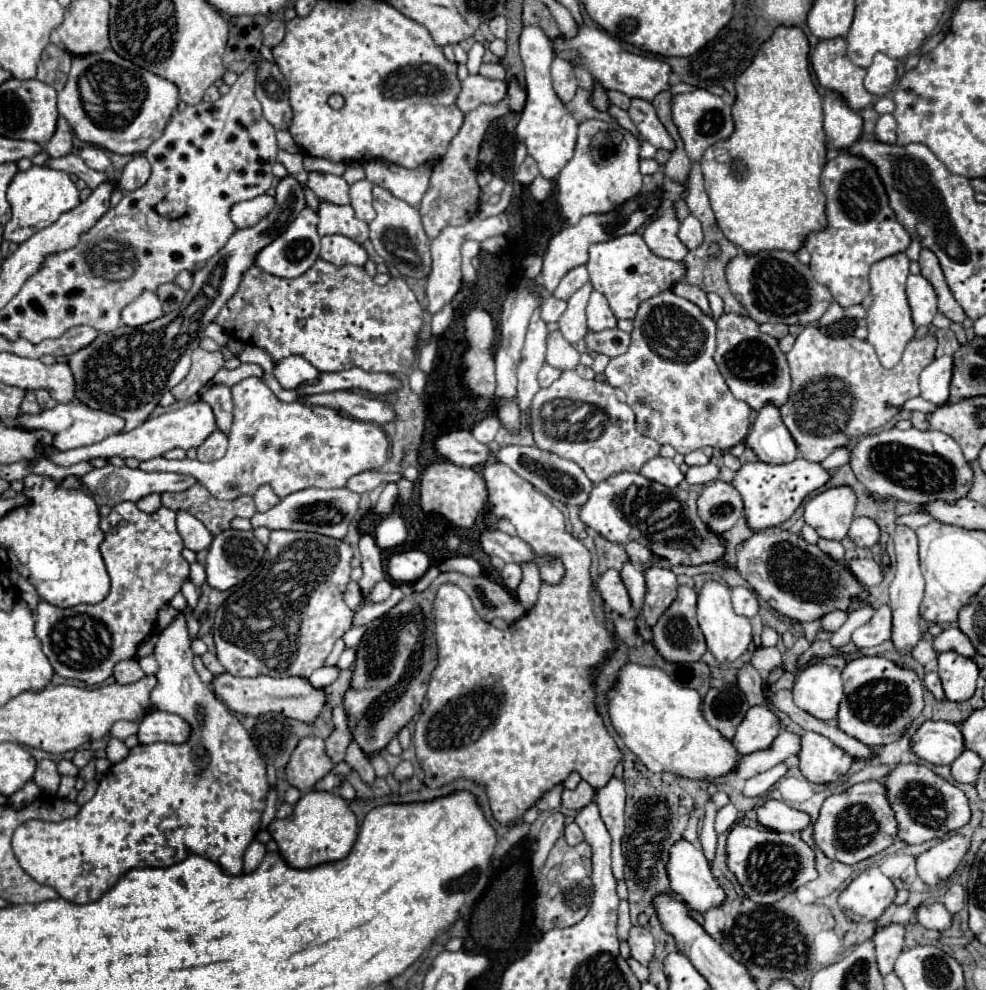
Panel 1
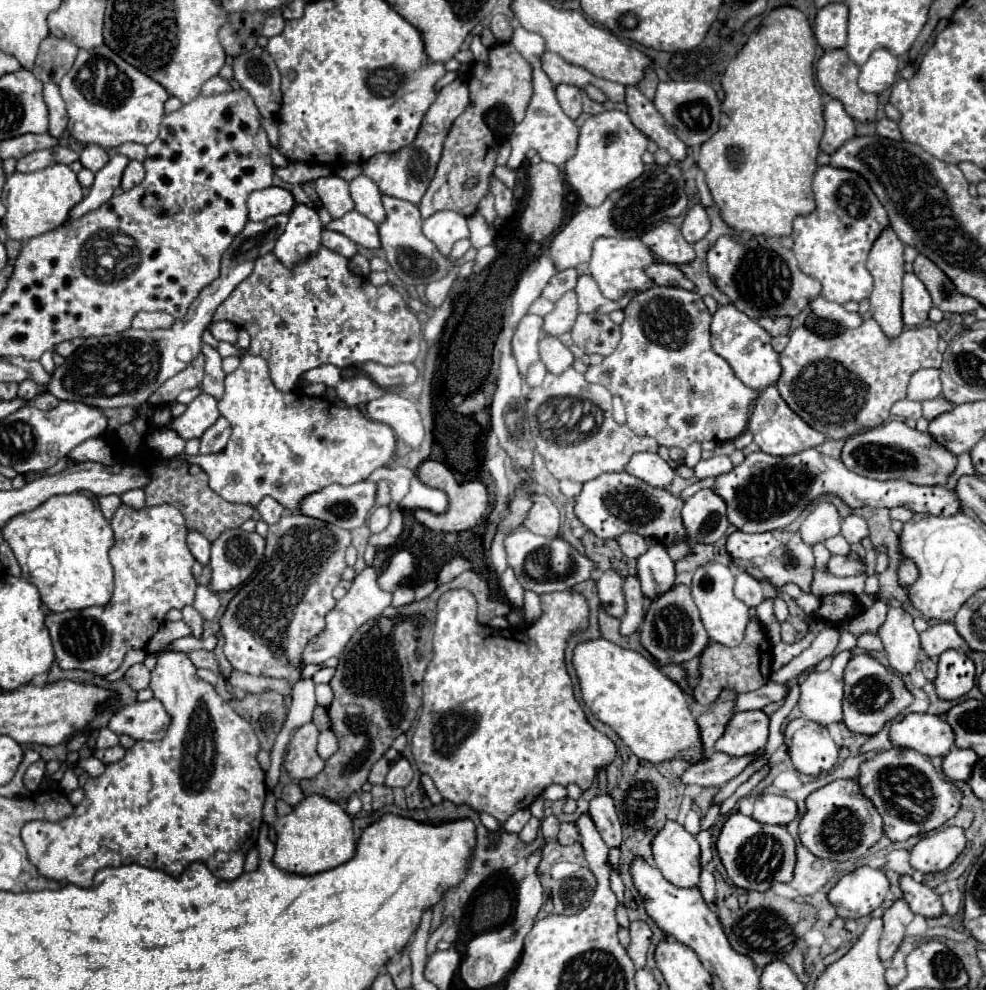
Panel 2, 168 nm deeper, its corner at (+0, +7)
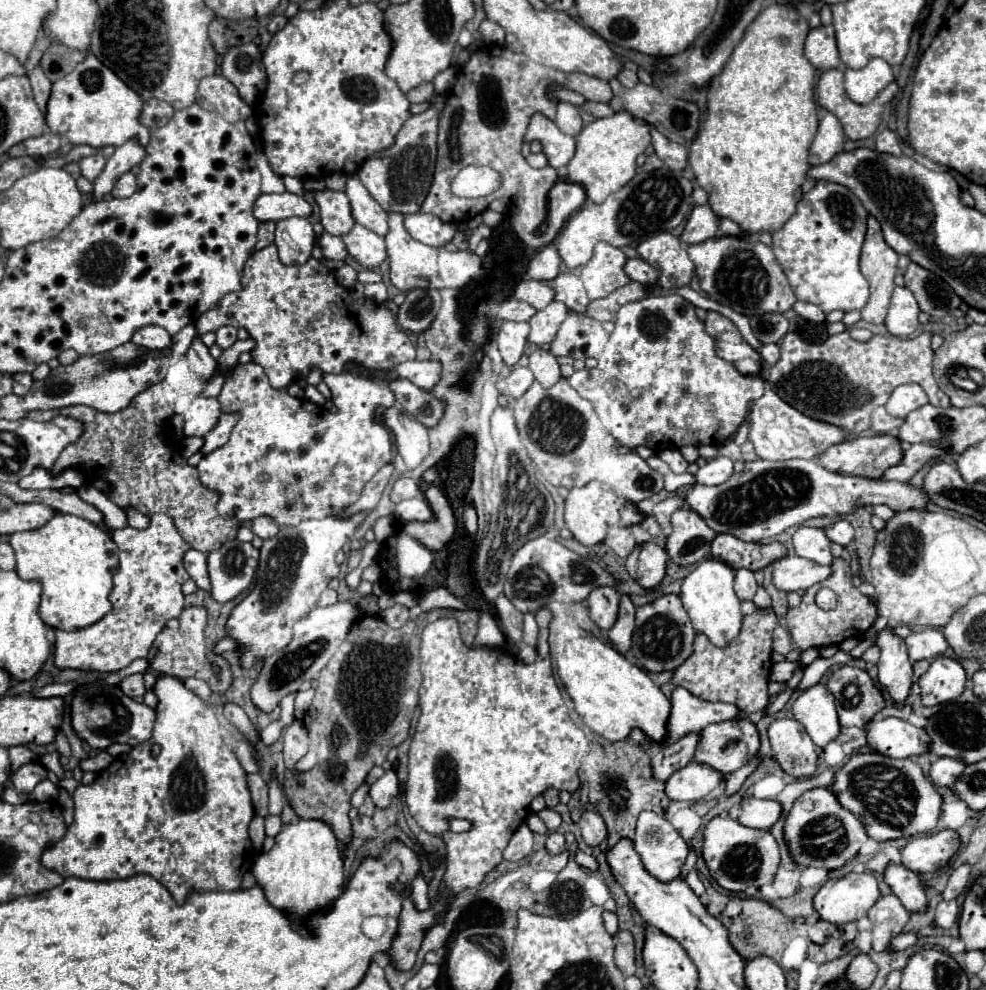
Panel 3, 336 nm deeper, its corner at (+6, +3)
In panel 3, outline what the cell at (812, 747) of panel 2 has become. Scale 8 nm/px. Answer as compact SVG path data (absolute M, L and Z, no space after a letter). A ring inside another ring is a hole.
M794 718L774 720L768 728L774 758L794 778L808 778L816 772L818 752L804 726Z

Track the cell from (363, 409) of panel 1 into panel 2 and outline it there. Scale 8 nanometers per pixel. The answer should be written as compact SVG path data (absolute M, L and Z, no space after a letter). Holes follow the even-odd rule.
M388 392L386 396L368 402L366 410L372 420L388 424L396 432L396 436L404 440L408 448L414 450L420 448L424 440L424 426L422 426L420 412L412 400Z

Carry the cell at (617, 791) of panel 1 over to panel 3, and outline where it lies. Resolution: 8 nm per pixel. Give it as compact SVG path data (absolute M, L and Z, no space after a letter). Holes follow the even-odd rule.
M584 810L582 816L580 816L578 826L580 826L582 838L584 838L584 842L588 846L598 846L608 836L604 818L598 812L594 812L594 810Z

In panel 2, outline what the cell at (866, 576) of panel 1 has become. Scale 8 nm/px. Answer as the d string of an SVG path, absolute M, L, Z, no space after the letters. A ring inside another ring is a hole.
M830 556L828 564L826 564L826 570L834 576L854 576L858 572L864 572L866 570L866 564L860 560L852 560L848 556Z

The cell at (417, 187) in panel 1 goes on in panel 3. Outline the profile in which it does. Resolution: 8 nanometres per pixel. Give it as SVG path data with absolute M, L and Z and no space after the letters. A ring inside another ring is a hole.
M436 94L432 106L426 112L410 116L404 122L390 150L386 150L380 156L374 154L366 158L366 162L362 162L358 170L358 178L386 212L412 214L420 210L422 200L426 198L426 192L432 182L432 172L434 172L434 162L436 162L438 122L440 122L440 114L444 106L446 106L446 94Z

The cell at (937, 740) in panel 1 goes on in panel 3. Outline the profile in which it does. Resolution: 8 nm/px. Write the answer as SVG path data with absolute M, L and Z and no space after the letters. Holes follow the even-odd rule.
M874 718L866 724L868 744L872 750L890 758L912 758L930 750L930 736L900 718Z

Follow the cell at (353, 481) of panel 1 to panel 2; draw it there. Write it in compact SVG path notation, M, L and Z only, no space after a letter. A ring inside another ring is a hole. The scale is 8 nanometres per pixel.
M384 466L384 468L378 468L370 476L370 480L374 480L374 482L380 482L380 480L390 482L392 484L392 500L400 502L408 494L408 490L410 490L412 476L414 476L414 472L408 470L408 468L402 468L402 466L398 466L398 468Z

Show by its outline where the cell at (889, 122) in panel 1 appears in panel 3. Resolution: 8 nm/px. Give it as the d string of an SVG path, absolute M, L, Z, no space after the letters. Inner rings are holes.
M882 130L878 136L876 136L876 150L878 152L888 152L888 154L902 154L900 150L900 144L898 144L898 138L896 138L896 132L892 130Z

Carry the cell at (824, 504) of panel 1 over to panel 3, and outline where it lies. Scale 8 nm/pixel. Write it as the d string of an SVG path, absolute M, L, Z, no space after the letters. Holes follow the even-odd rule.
M800 526L794 534L794 548L796 554L802 558L808 558L816 564L832 564L830 554L830 540L822 528L810 528Z

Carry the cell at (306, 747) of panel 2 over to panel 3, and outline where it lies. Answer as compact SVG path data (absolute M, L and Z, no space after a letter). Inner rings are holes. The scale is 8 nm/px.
M294 720L284 732L284 764L288 772L294 772L296 762L308 752L308 732L300 720Z

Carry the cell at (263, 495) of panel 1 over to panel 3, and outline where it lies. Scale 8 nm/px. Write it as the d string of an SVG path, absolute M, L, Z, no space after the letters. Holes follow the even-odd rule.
M258 516L252 524L252 532L256 536L260 536L262 540L266 540L266 538L272 538L278 532L278 524L270 516Z

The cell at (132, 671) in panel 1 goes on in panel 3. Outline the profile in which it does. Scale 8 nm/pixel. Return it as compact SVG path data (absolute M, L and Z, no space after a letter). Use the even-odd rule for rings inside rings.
M132 674L132 676L126 676L122 682L120 682L120 688L126 696L130 698L142 698L144 692L146 692L146 686L144 686L144 680L142 680L142 674Z

